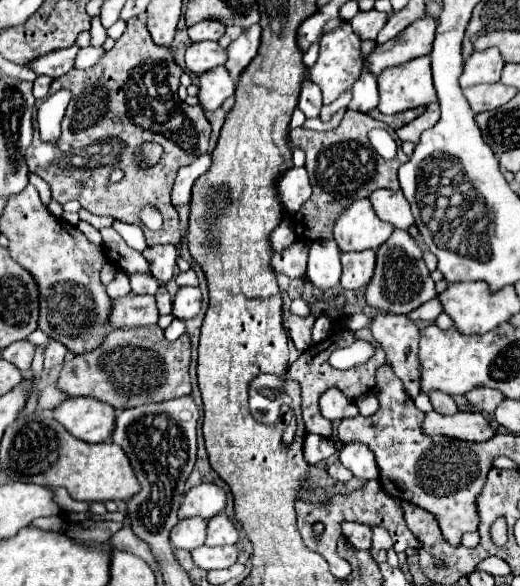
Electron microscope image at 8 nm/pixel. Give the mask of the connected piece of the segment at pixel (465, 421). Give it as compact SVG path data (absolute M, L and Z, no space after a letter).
M430 412L426 414L422 426L426 434L444 434L450 438L470 442L484 442L496 434L496 430L482 412L456 412L454 416Z

